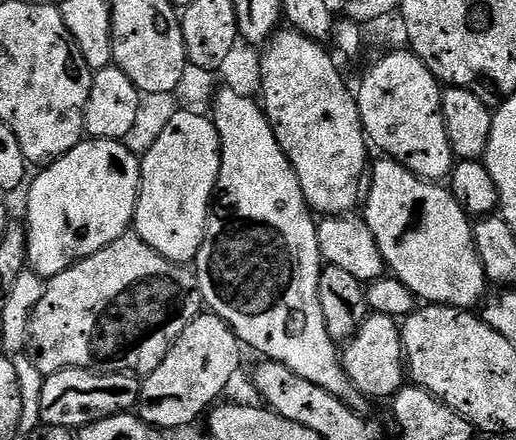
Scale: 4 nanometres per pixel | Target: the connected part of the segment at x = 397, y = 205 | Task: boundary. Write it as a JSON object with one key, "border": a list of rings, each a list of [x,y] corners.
{"border":[[[380,158],[379,162],[376,161],[372,164],[371,172],[369,175],[369,180],[371,179],[371,185],[367,187],[367,192],[365,195],[365,200],[363,203],[363,209],[365,205],[365,210],[363,210],[363,216],[365,222],[371,229],[375,241],[379,245],[379,251],[381,258],[384,259],[386,263],[386,268],[390,271],[392,276],[400,279],[401,282],[409,290],[412,291],[418,297],[418,300],[425,302],[426,304],[434,305],[447,305],[454,309],[464,309],[466,311],[471,311],[482,304],[482,301],[486,298],[486,289],[489,288],[489,282],[486,279],[486,273],[483,271],[482,261],[479,259],[478,252],[475,251],[474,245],[474,235],[473,235],[473,223],[467,212],[462,208],[457,200],[453,197],[453,194],[449,192],[446,186],[436,182],[424,181],[421,177],[417,177],[413,172],[407,171],[405,167],[399,164],[397,161],[392,161],[389,158]]]}

